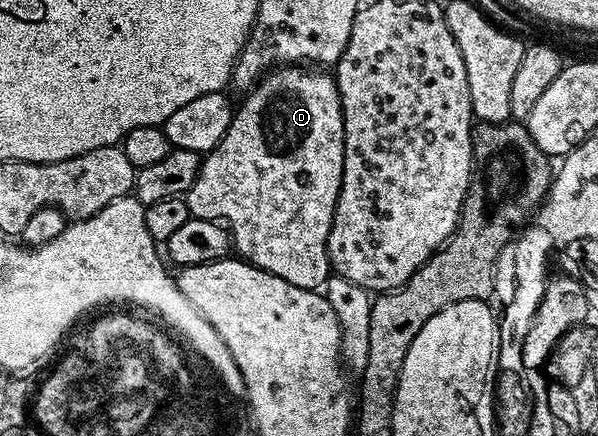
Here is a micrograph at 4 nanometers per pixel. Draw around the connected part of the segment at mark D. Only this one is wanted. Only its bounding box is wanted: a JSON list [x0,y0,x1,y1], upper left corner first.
[185,69,343,291]

